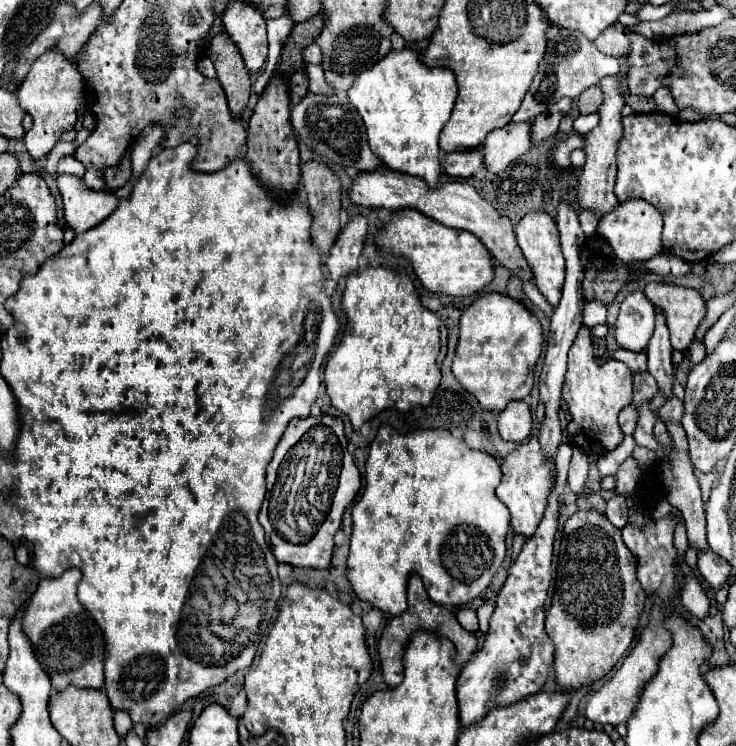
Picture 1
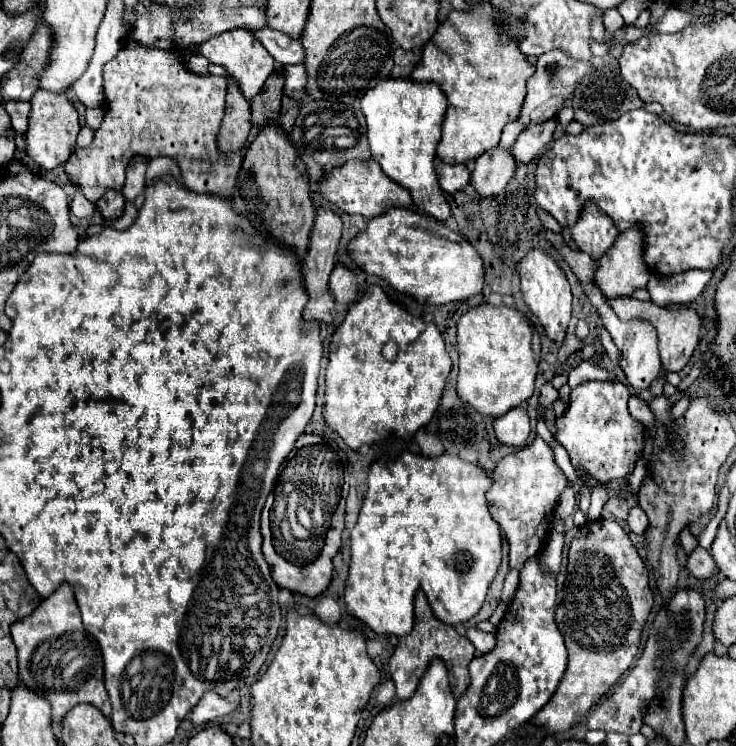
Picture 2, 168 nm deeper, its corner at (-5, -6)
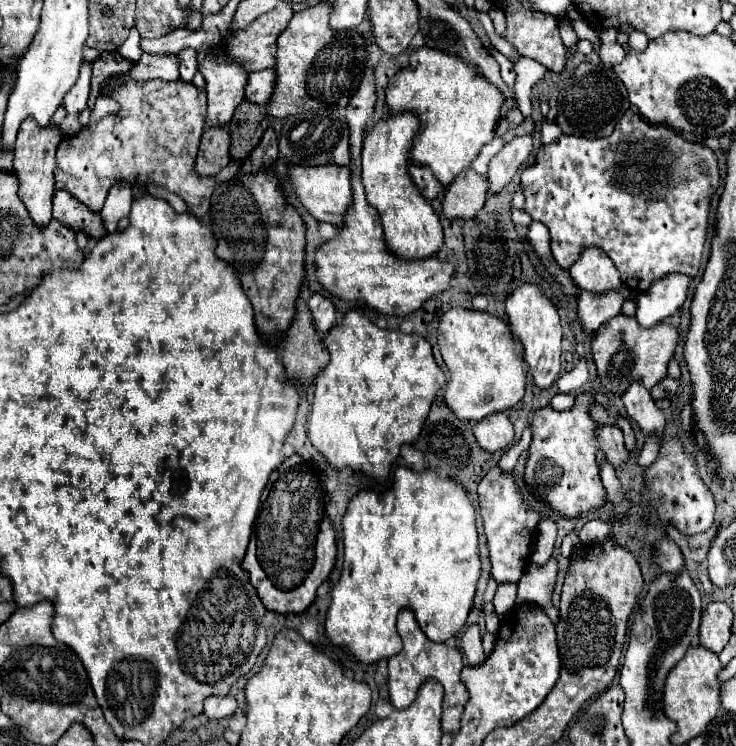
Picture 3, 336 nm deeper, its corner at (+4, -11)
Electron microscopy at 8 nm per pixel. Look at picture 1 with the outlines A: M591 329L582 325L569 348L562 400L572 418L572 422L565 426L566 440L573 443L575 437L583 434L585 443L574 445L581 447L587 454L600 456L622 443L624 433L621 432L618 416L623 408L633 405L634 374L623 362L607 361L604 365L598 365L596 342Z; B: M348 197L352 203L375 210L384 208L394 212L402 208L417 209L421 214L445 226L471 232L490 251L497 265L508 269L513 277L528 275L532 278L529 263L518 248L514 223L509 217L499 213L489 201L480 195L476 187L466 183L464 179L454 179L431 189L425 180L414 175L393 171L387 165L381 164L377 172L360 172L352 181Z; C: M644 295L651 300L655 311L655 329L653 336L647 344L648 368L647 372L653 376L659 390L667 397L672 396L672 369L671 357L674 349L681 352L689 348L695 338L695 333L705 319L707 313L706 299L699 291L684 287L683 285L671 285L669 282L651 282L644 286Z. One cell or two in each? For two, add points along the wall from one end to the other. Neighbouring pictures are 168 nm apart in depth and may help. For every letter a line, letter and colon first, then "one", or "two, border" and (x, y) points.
A: one
B: one
C: two, border (655, 307), (658, 307), (664, 313), (665, 324), (669, 333), (669, 342), (673, 350)

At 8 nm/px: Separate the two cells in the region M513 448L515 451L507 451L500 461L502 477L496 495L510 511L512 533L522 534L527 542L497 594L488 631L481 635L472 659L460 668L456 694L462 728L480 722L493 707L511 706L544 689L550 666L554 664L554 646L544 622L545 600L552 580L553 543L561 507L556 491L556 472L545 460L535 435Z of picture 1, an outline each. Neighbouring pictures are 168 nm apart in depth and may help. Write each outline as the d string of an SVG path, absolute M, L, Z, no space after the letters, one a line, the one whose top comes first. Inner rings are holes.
M535 435L515 447L513 453L505 453L500 461L501 482L496 495L510 511L510 524L513 534L522 534L525 538L534 535L547 506L552 479L556 476L555 467L545 460Z
M554 477L543 518L534 535L526 538L527 542L512 563L507 580L497 594L488 631L481 635L472 659L460 668L456 694L462 728L480 722L493 707L511 706L544 689L550 666L554 664L554 646L544 622L545 600L552 580L553 543L561 507L556 484Z

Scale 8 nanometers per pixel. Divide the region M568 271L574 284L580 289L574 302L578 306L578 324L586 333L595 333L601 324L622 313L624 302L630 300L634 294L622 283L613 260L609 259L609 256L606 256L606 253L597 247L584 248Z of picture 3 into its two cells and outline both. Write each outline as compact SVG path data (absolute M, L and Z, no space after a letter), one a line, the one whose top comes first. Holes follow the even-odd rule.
M597 247L584 248L568 271L574 284L588 292L602 294L623 285L613 260Z
M624 284L614 291L602 294L580 289L579 295L574 299L578 306L579 326L586 333L595 333L601 324L622 313L624 302L630 300L633 294Z

